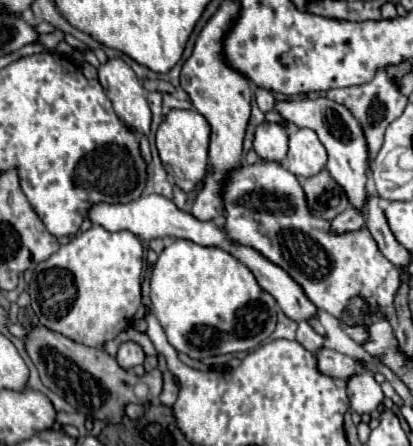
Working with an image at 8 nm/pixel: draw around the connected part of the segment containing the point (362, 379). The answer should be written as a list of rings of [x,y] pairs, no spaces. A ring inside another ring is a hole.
[[[364,370],[356,372],[348,378],[346,394],[348,394],[348,400],[350,400],[350,408],[358,414],[374,412],[384,398],[380,384],[374,380],[372,374],[368,374]]]

